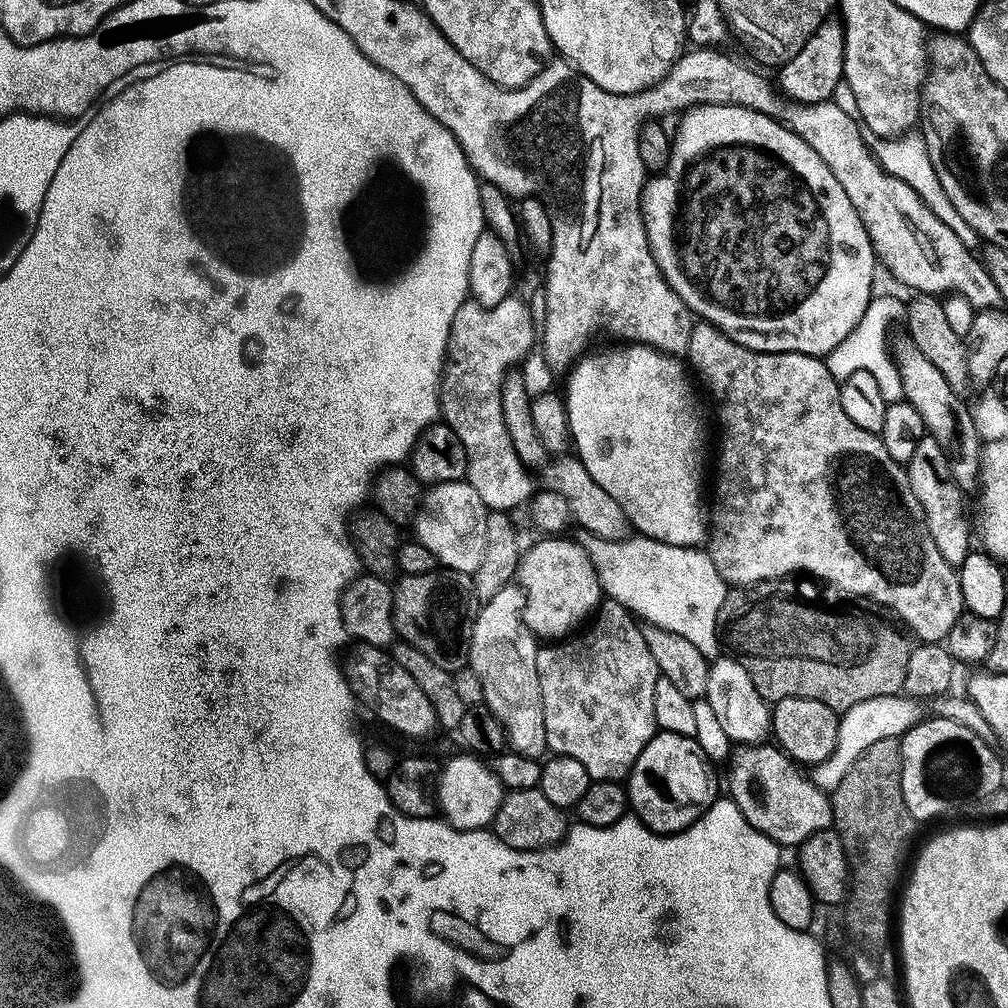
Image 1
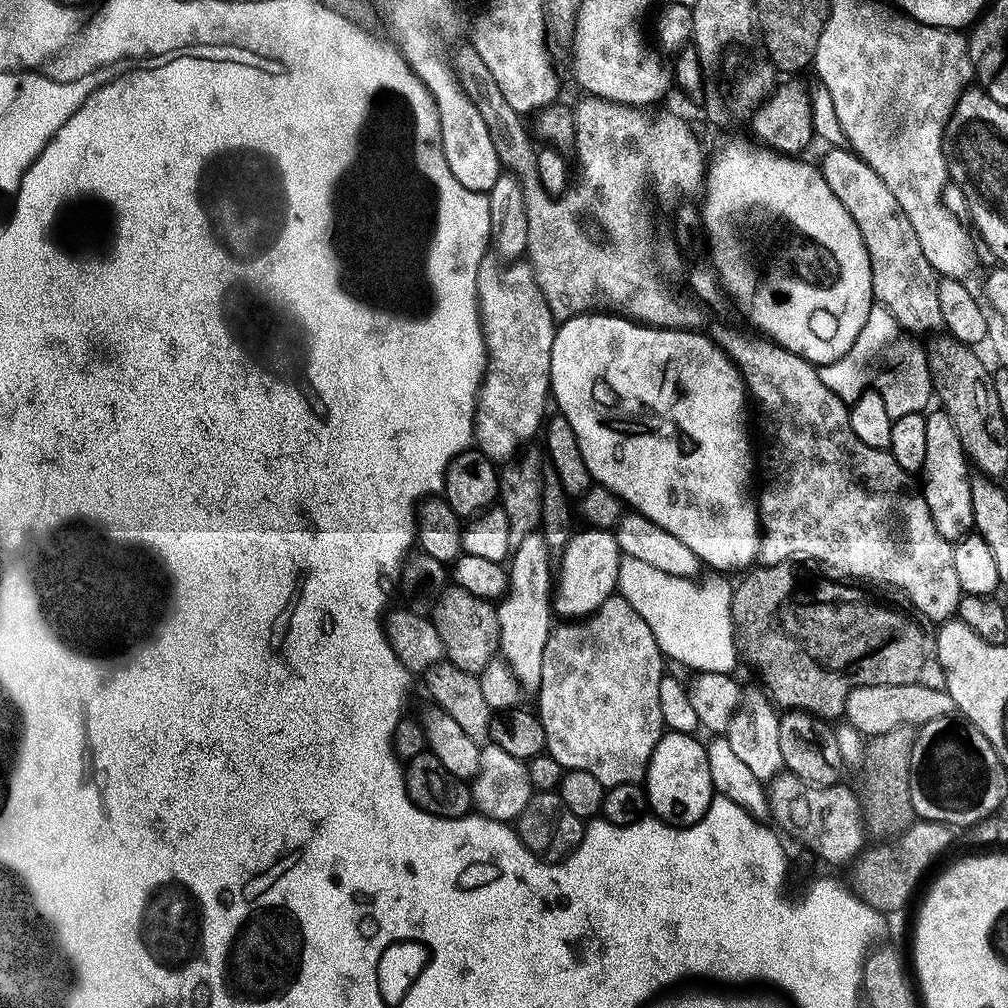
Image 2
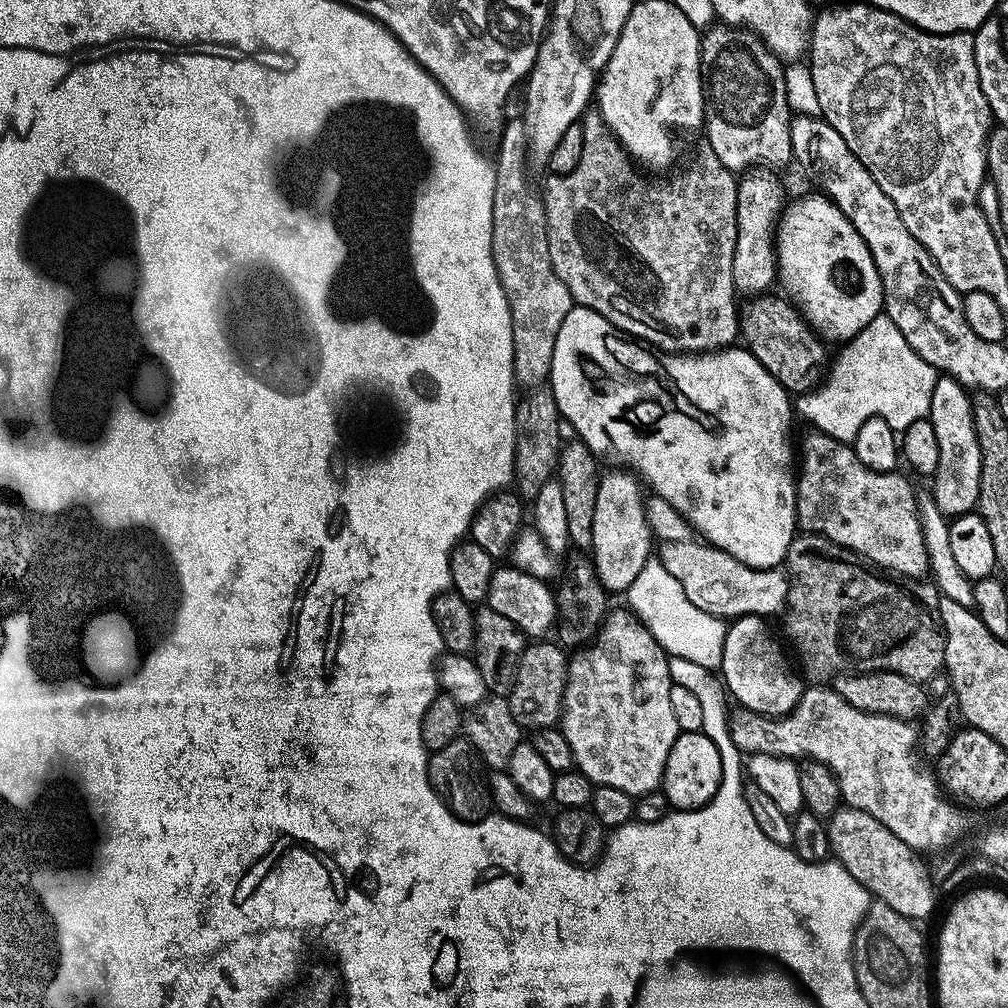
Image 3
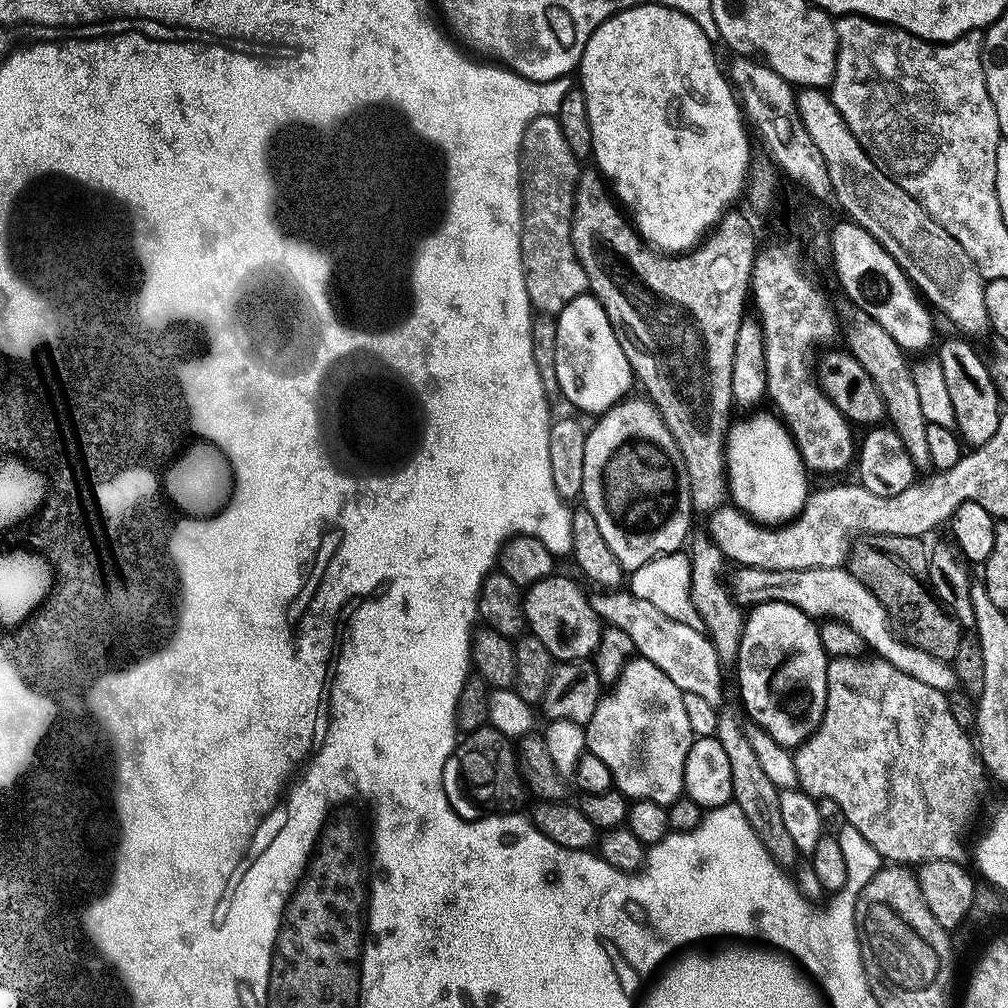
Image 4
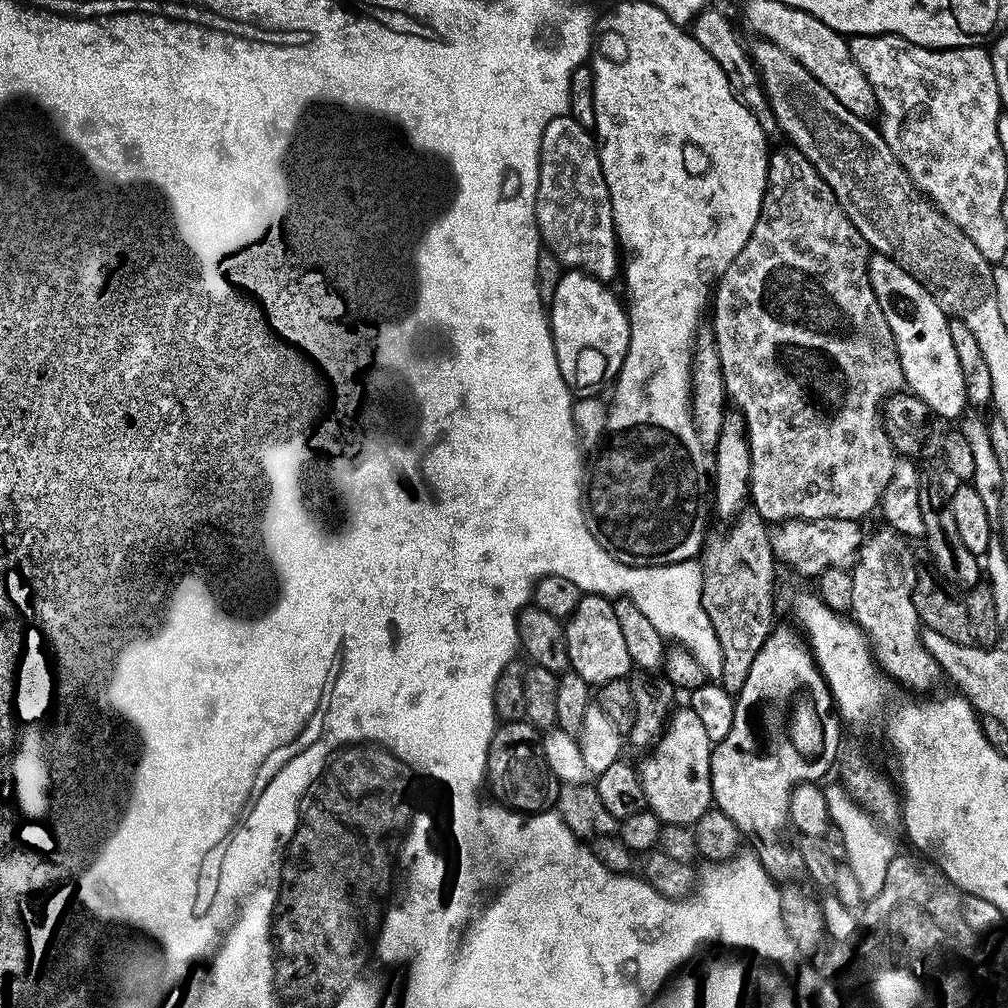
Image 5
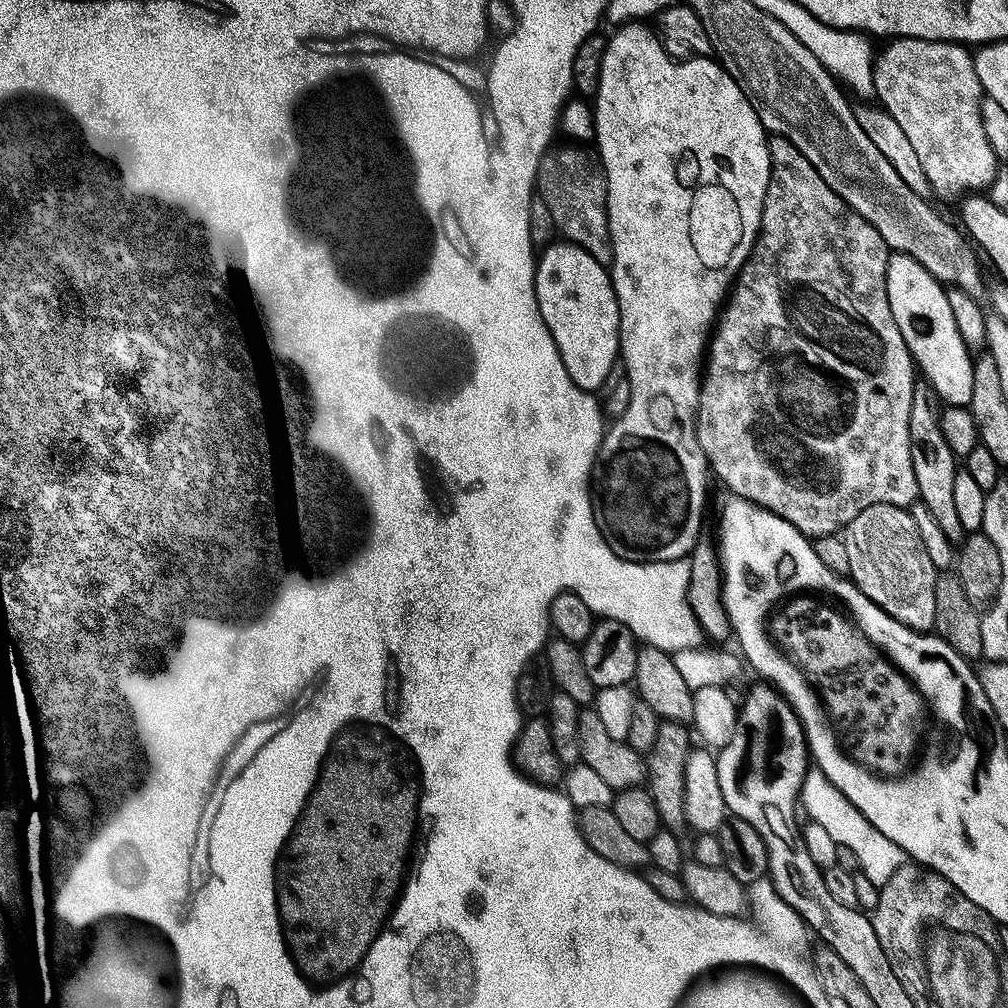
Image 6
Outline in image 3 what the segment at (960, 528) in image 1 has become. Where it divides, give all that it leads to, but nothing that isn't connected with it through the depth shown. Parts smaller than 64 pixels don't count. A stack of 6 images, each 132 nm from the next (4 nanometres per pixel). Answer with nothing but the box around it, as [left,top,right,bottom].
[927,374,982,518]

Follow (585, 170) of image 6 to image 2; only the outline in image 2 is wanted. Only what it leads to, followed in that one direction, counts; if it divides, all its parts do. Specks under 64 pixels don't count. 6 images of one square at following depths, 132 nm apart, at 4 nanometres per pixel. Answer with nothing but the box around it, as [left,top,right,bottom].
[474,262,554,462]

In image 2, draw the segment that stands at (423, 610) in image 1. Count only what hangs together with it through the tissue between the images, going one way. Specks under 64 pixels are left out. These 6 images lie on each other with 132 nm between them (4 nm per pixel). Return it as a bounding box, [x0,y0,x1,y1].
[430,587,500,674]

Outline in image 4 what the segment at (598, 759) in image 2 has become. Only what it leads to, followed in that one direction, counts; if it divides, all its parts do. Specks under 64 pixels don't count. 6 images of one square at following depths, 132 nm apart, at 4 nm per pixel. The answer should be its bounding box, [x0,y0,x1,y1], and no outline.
[584,658,693,806]

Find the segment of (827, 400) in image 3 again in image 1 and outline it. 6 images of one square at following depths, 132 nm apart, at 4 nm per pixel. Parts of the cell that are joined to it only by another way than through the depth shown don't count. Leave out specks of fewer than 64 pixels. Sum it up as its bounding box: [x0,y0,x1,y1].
[826,295,906,402]

